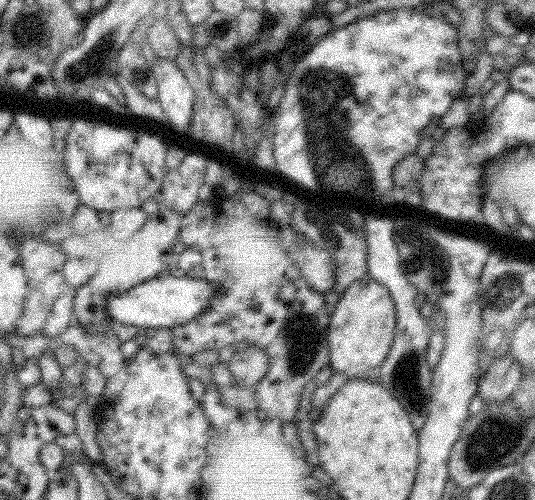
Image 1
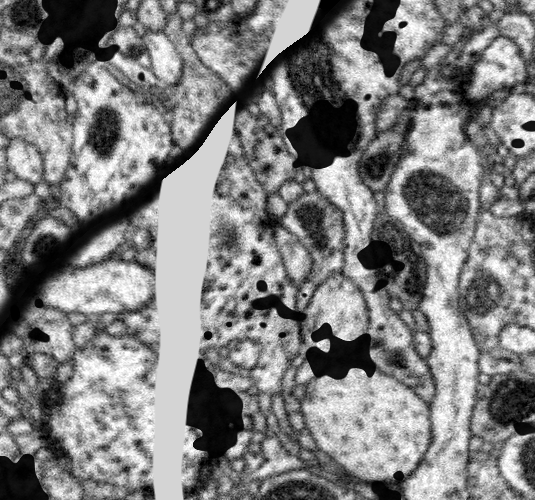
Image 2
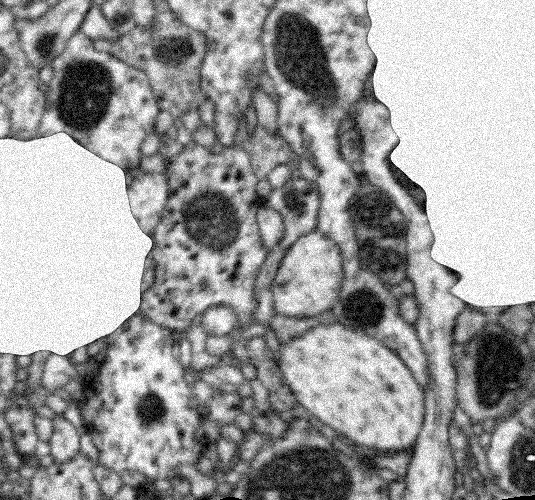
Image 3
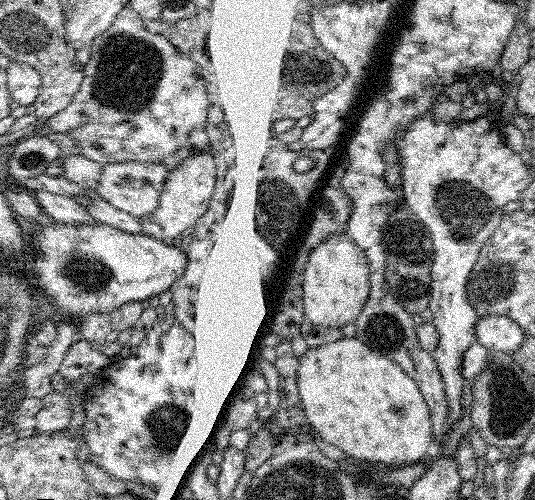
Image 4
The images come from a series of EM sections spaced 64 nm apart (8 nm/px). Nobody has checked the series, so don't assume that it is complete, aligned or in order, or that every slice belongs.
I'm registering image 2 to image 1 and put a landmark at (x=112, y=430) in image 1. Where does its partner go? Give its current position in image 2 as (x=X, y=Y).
(x=74, y=414)

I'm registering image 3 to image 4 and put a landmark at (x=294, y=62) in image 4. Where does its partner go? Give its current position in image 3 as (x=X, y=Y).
(x=161, y=45)

